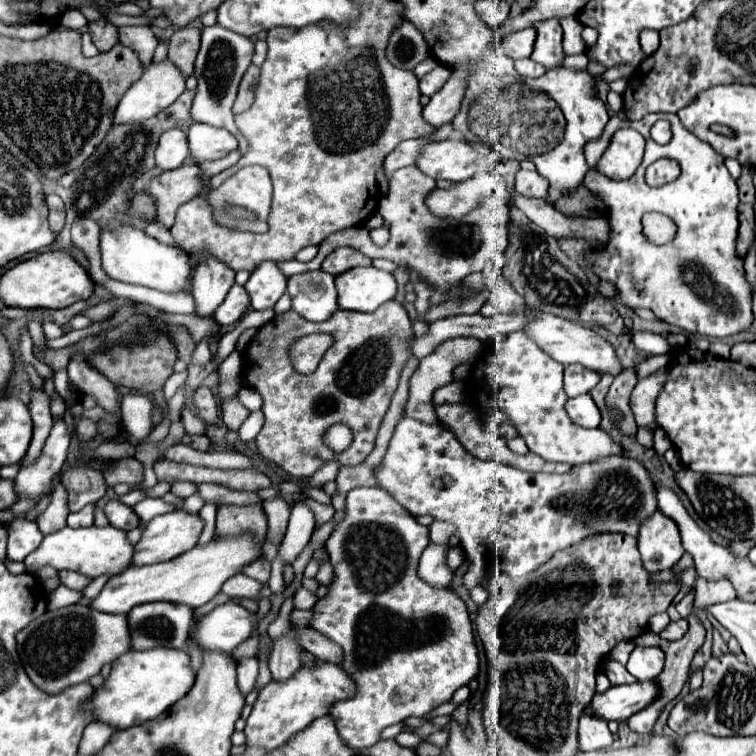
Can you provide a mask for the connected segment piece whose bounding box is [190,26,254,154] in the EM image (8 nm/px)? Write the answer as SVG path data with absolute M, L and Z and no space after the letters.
M210 26L202 30L202 46L194 62L194 76L198 80L198 86L196 86L196 96L190 108L192 120L226 128L228 132L232 132L242 144L242 154L246 154L246 138L240 134L240 130L234 124L232 104L238 92L238 84L246 68L250 66L252 54L254 54L254 44L246 36L238 36L230 30L222 30L220 26Z

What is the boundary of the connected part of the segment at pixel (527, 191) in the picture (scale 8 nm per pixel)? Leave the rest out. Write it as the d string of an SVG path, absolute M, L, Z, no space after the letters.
M518 170L516 172L516 192L532 198L544 198L548 194L548 182L534 170Z

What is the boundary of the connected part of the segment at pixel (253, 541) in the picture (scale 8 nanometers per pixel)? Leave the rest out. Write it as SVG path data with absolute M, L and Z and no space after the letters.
M252 532L238 536L222 536L222 538L214 536L208 544L196 546L168 562L160 562L152 566L132 566L124 574L110 578L102 588L102 592L94 598L92 606L108 614L126 614L136 604L158 602L158 600L198 608L206 604L214 594L218 594L228 578L240 574L244 566L258 560L262 556L262 546L266 542L268 542L268 534L258 540Z

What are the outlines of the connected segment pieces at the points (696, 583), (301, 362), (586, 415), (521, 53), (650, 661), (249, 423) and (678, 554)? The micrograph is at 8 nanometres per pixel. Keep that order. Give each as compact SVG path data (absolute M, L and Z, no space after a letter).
M688 568L680 574L682 584L686 584L688 588L692 588L698 594L698 606L704 608L708 604L716 604L716 602L728 602L736 598L736 590L728 580L718 580L718 582L710 582L704 580L696 574L694 568Z
M314 333L302 336L290 346L290 362L298 372L312 372L333 343L334 338L329 334Z
M582 394L582 396L578 396L578 398L568 400L566 410L568 410L570 418L572 418L574 422L578 422L580 426L596 428L596 426L600 424L600 410L598 410L598 406L594 404L594 400L592 400L590 394Z
M522 30L518 34L512 34L504 42L504 54L512 60L528 58L534 50L534 42L536 42L536 30Z
M636 646L634 652L630 654L630 660L626 664L628 672L634 678L656 678L662 672L664 658L660 648L642 648Z
M258 410L258 412L252 412L252 414L248 416L248 420L246 420L246 422L240 426L240 430L238 430L240 442L244 442L244 444L252 442L252 440L258 436L262 424L264 424L264 414L262 414L260 410Z
M654 512L640 524L638 550L648 572L672 568L684 554L678 526L662 512Z

